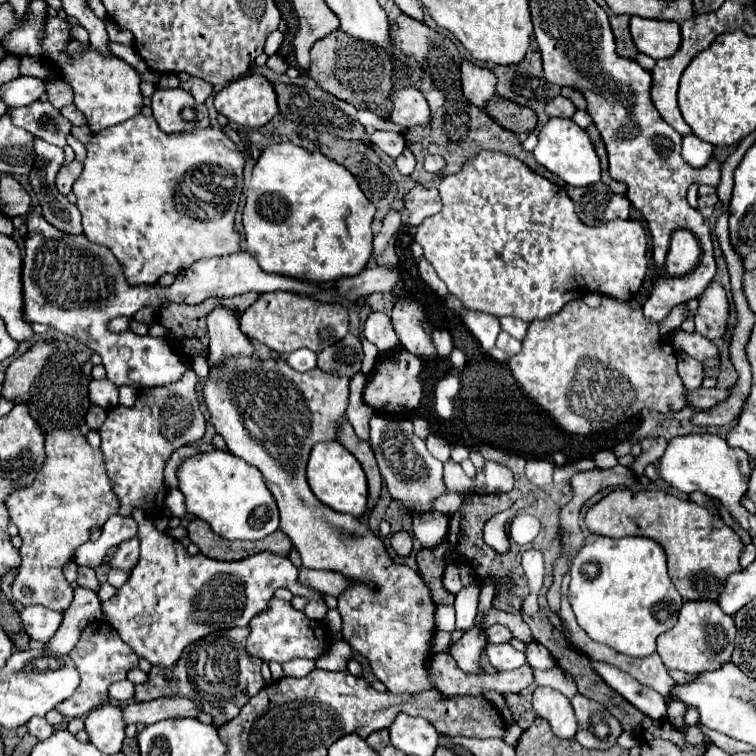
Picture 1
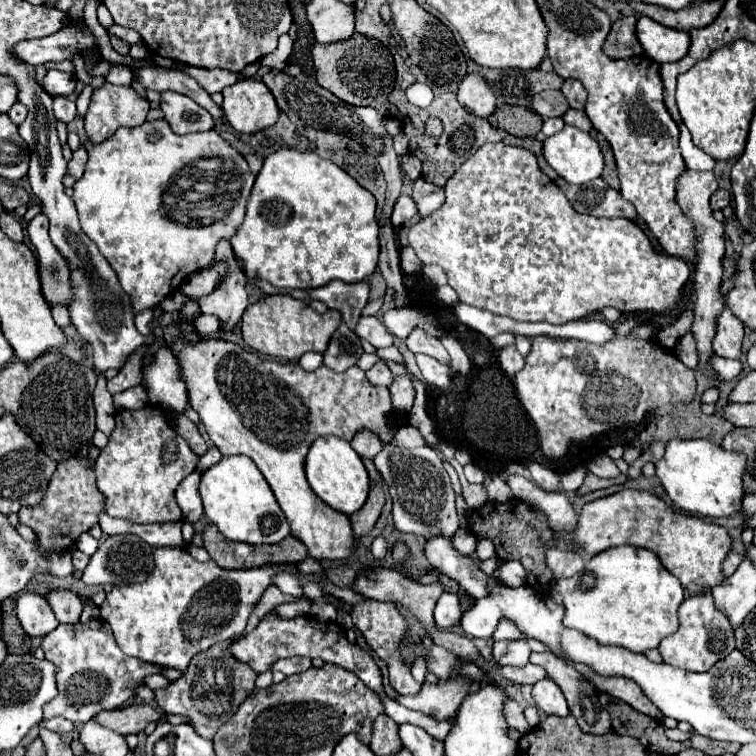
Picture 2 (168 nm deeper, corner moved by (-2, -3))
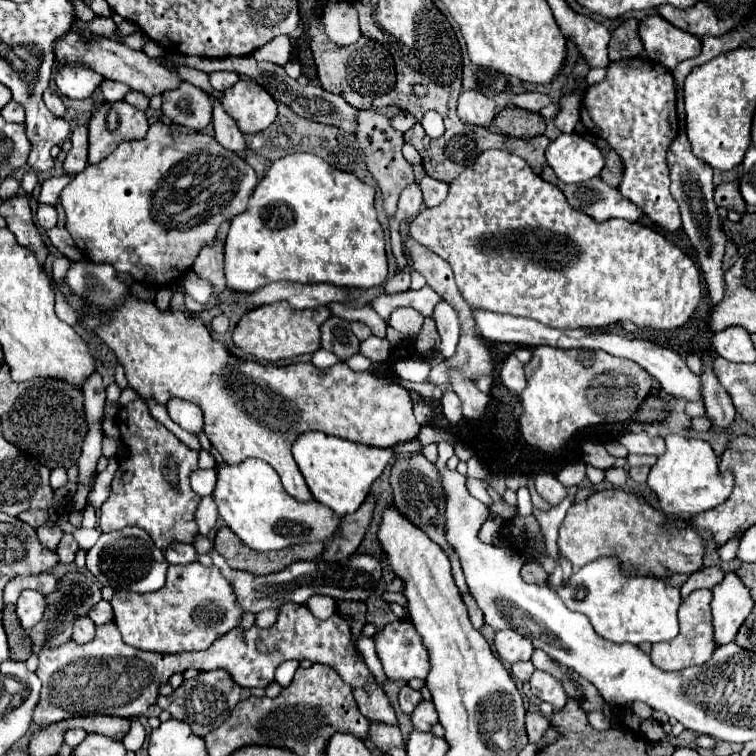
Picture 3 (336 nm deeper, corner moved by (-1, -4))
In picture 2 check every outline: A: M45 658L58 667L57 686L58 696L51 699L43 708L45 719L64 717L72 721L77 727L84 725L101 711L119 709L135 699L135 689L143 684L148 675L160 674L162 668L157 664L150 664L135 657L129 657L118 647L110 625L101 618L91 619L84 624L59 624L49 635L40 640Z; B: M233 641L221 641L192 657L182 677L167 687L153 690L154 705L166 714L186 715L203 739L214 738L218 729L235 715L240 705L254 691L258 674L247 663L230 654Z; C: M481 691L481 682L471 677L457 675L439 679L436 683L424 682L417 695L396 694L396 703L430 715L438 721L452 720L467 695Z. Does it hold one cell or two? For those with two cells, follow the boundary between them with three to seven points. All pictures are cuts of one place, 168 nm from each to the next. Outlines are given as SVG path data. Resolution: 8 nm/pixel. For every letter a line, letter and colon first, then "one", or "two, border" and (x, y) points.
A: one
B: one
C: one

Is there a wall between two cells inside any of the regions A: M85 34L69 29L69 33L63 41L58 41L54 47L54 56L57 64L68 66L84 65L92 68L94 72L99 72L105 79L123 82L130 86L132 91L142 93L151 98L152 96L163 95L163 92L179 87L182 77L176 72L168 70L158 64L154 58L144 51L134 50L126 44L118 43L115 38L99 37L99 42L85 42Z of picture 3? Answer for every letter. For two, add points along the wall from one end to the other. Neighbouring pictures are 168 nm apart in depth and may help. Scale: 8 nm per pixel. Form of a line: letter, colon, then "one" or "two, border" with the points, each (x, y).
A: one

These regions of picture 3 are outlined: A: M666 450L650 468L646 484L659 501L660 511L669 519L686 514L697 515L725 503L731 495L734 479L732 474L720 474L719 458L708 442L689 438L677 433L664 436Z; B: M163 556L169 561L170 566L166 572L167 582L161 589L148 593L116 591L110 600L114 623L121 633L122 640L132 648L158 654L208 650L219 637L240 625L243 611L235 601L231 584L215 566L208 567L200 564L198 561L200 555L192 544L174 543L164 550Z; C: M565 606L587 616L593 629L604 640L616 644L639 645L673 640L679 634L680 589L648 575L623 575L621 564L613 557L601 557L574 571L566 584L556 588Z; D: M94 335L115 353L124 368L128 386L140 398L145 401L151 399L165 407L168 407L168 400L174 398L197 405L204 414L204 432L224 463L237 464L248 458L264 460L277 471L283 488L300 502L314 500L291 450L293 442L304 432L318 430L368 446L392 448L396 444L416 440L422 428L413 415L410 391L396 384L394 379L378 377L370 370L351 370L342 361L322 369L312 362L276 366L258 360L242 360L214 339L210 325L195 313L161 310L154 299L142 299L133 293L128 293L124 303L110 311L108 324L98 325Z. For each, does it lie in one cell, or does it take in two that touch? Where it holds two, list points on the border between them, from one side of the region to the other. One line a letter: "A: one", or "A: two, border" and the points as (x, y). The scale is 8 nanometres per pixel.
A: one
B: two, border (198, 561), (184, 564), (170, 565)
C: one
D: one

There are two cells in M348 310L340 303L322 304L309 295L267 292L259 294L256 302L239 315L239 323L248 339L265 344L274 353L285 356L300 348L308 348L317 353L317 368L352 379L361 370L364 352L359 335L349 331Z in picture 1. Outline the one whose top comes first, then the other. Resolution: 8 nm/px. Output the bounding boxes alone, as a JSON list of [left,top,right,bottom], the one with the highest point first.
[[239,291,349,356],[317,331,363,379]]

